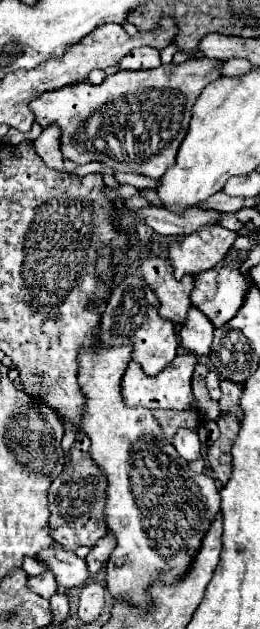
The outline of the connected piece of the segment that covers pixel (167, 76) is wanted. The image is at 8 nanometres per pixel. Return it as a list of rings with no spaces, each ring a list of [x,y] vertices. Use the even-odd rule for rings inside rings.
[[[195,58],[183,64],[161,64],[153,70],[141,72],[115,72],[107,76],[99,86],[81,82],[65,86],[61,90],[43,92],[29,104],[37,122],[45,128],[57,122],[63,130],[61,146],[63,156],[87,164],[91,160],[105,162],[121,172],[143,174],[149,178],[161,178],[165,170],[175,162],[179,144],[183,142],[193,104],[207,84],[221,78],[221,60]],[[125,124],[125,160],[117,144],[109,144],[103,130]],[[161,148],[161,150],[159,150]]]

